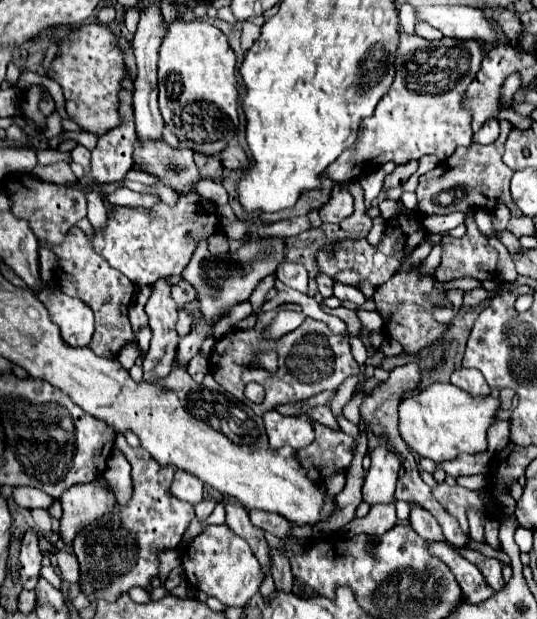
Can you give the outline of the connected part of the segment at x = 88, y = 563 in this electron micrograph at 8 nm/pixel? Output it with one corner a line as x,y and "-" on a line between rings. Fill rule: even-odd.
117,434
115,446
131,463
133,497
125,507
117,507
111,515
103,517
103,525
89,525
85,531
77,533
73,543
73,553
81,565
83,591
89,597
93,591
95,599
107,601
115,601
117,595
135,585
149,589
151,581
159,575
159,553
175,549
195,517
193,507
179,501
169,491
175,473
173,467
159,467
143,447
129,447
123,434

